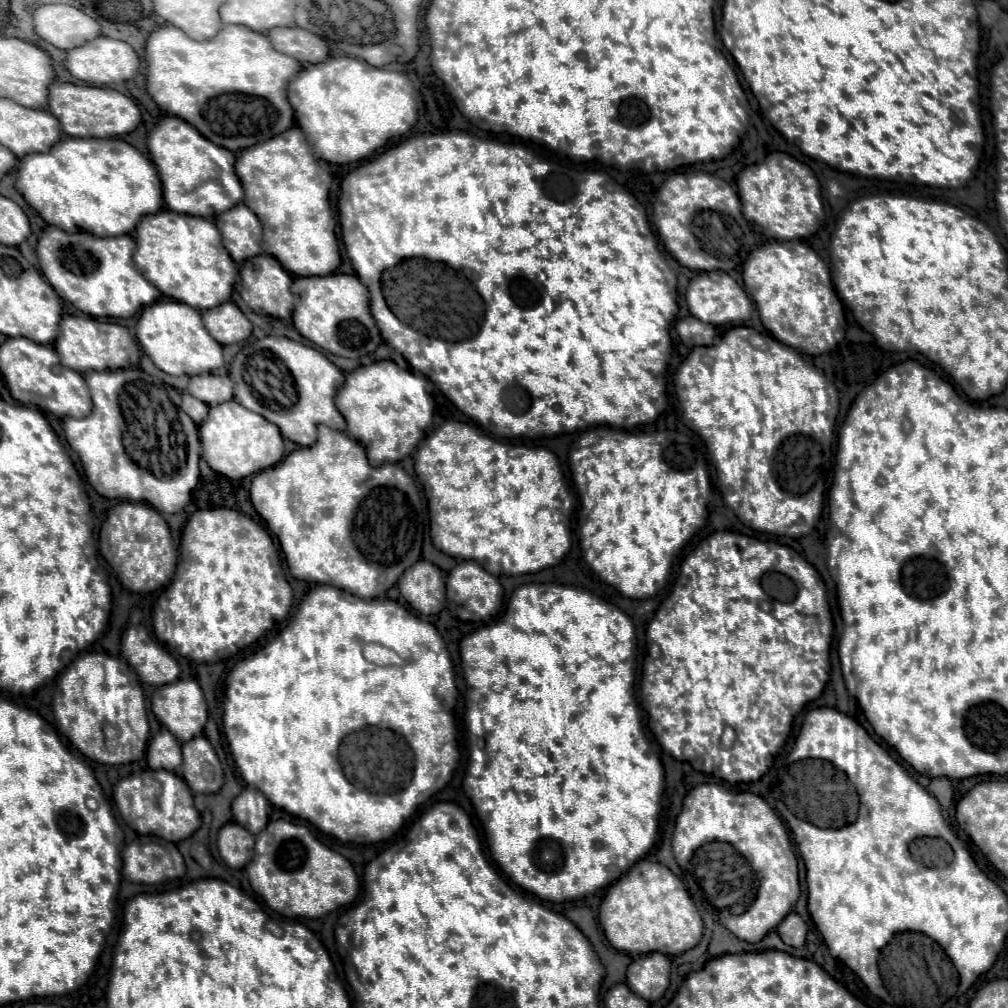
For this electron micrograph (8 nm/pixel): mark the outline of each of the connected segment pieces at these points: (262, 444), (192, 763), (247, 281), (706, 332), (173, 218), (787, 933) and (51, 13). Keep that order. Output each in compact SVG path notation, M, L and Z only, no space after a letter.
M235 400L217 404L209 410L209 416L199 426L199 438L203 446L201 456L207 460L207 464L231 480L241 480L267 470L283 458L283 436L279 428L261 414L243 408Z
M195 736L183 744L181 776L193 794L215 794L223 786L223 768L205 736Z
M269 254L255 256L253 260L245 260L241 264L241 284L243 284L241 296L247 302L247 306L255 310L257 314L267 314L267 316L289 320L293 312L293 296L289 292L292 282L293 278L290 273L283 270L283 266Z
M687 316L687 318L677 320L675 330L677 330L681 342L689 348L693 348L693 346L711 346L713 344L715 328L711 324L701 324L701 320L697 320L695 316Z
M161 210L153 216L143 216L135 228L137 250L133 260L139 272L157 286L162 295L197 310L207 310L231 298L237 278L237 264L221 248L217 226L199 216L185 216L171 210Z
M791 912L791 914L785 916L785 920L777 926L777 932L779 932L781 940L783 940L787 946L801 948L801 946L805 944L805 936L807 936L807 924L805 924L805 920L803 920L797 912Z
M47 4L33 12L35 32L49 44L71 50L101 36L101 26L81 8L67 4Z

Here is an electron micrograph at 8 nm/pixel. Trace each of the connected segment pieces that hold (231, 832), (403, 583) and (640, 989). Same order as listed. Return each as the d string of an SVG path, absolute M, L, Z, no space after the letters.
M229 822L219 830L217 846L227 866L243 868L251 860L255 838L245 828L241 828L241 824Z
M419 560L413 568L407 568L397 586L401 596L421 616L439 614L445 606L443 572L427 560Z
M661 952L645 954L629 964L627 986L637 996L641 996L649 1002L655 1002L665 994L665 990L669 986L669 976L671 976L669 966L671 966L671 962L665 954L661 954Z

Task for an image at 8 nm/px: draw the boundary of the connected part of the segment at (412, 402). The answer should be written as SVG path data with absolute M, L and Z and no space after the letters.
M379 360L347 372L345 384L335 396L335 406L347 422L347 434L363 442L373 466L399 462L409 456L433 420L433 398L427 392L427 378L399 368L393 360Z

